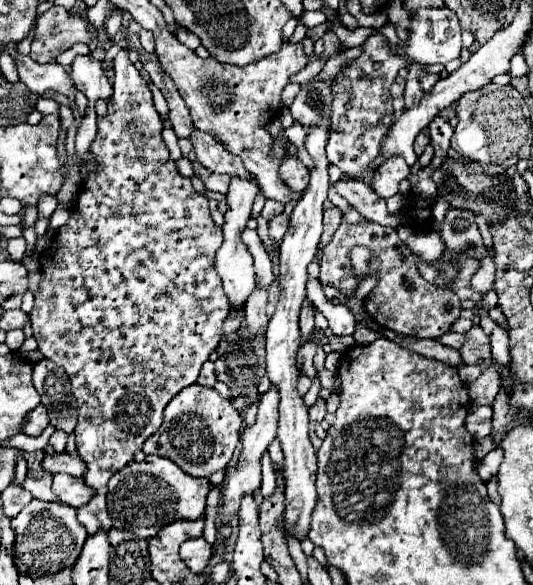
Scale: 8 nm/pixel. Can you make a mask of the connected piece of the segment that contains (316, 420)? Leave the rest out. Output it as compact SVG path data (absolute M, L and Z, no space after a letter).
M317 400L311 408L309 408L309 420L311 420L311 424L315 426L315 424L321 424L321 420L325 418L325 414L327 414L327 410L325 410L325 400Z

